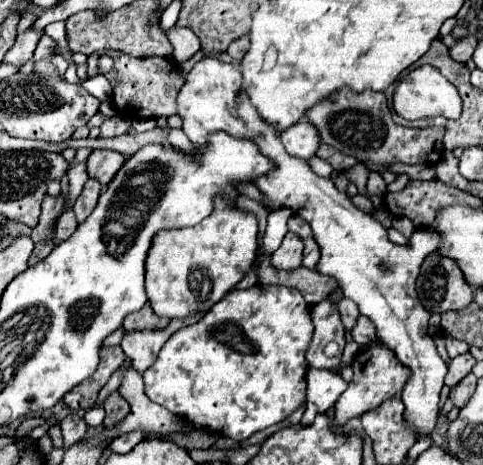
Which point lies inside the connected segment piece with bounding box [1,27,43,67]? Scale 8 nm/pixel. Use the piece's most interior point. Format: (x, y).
(22, 51)

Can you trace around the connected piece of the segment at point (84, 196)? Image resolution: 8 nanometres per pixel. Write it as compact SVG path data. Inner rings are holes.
M89 177L83 191L81 191L81 195L77 197L77 201L73 205L73 211L75 211L79 223L85 221L91 215L91 211L95 209L99 193L101 193L101 185L97 185L97 181L93 181L93 177Z

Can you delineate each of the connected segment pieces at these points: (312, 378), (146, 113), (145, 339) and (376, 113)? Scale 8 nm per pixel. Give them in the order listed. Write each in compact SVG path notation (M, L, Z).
M309 369L307 373L307 411L301 419L303 425L313 423L317 413L323 413L335 405L341 393L347 389L347 381L329 369Z
M105 51L107 55L113 57L115 67L105 75L113 87L113 107L117 113L125 119L167 119L175 115L177 105L175 105L175 95L179 87L183 85L183 77L179 75L177 67L169 59L161 57L147 57L147 59L135 59L133 55L121 53L121 51Z
M189 317L189 319L173 319L165 329L161 331L133 331L133 333L125 333L121 347L125 351L125 355L133 361L133 369L137 369L139 375L145 373L145 369L149 369L153 365L153 361L157 361L157 355L163 347L163 343L181 327L195 323L199 317Z
M343 87L329 99L315 105L307 119L319 129L321 141L335 147L337 151L355 157L357 161L371 161L375 165L407 165L428 164L428 155L435 151L441 155L441 139L445 135L445 127L427 127L427 129L411 129L395 125L385 101L383 93L365 91L355 95L351 89Z

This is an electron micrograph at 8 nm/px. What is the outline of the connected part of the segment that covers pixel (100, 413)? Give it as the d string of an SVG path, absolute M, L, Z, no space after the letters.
M93 407L85 413L85 421L91 425L91 427L101 427L103 425L103 419L105 419L105 411L101 407Z

